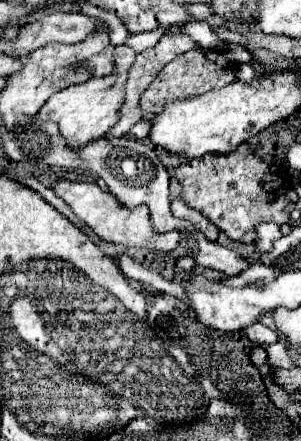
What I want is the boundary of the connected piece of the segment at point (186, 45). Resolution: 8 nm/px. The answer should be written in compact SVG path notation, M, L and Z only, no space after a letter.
M176 34L176 36L162 36L162 40L160 40L154 48L150 48L150 50L146 50L146 52L142 52L142 54L136 56L136 62L132 64L130 74L128 74L128 82L126 82L126 92L124 92L124 94L126 94L126 102L124 102L124 106L122 106L122 110L120 110L122 120L120 120L114 128L110 128L110 132L108 132L106 138L124 136L124 134L130 132L130 128L132 128L134 124L138 124L138 122L142 120L142 116L144 116L144 112L142 112L142 108L140 108L140 96L142 96L142 92L148 88L148 84L156 78L156 74L158 74L168 62L172 62L176 56L180 56L180 54L192 50L192 48L198 48L198 44L196 44L188 34Z

